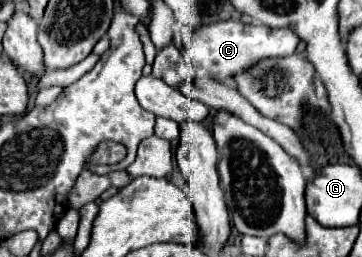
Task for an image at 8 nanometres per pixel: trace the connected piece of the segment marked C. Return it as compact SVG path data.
M228 19L198 27L192 33L190 41L186 41L186 49L180 49L180 53L196 71L204 71L214 81L228 81L234 75L248 71L250 67L254 67L264 59L292 55L296 51L296 45L298 45L298 35L294 35L294 31L272 29L266 25L252 25L252 23Z

